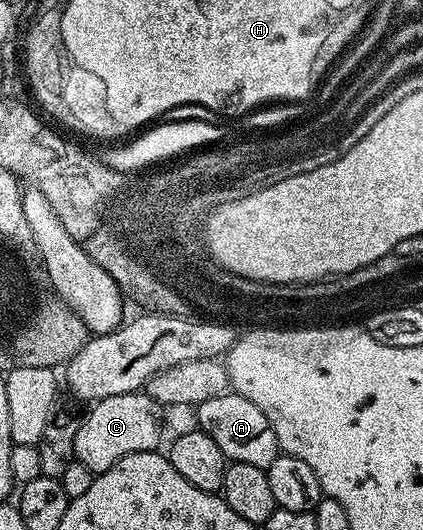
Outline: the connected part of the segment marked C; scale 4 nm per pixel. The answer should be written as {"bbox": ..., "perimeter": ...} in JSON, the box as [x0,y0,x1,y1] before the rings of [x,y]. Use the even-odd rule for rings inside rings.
{"bbox":[74,392,162,474],"perimeter":[[[148,392],[113,395],[92,406],[81,418],[79,432],[75,434],[74,458],[93,474],[111,468],[123,455],[152,453],[160,443],[162,406],[149,397]]]}

